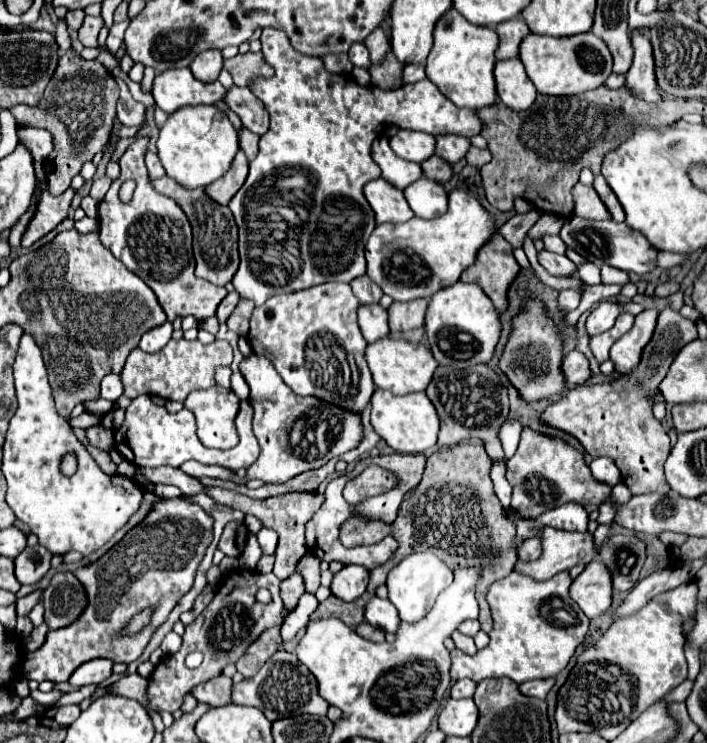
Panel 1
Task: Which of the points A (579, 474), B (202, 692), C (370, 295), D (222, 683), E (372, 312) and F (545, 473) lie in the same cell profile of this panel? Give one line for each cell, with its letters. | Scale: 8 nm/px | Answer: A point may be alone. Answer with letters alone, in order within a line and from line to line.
A F
B D
C
E

